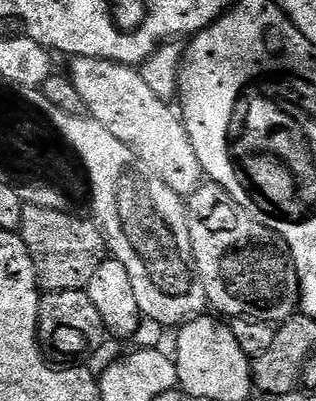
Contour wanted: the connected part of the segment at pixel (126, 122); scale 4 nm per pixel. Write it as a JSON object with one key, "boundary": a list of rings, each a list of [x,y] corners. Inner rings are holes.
{"boundary":[[[74,57],[69,63],[70,80],[80,92],[80,101],[84,101],[89,118],[104,125],[112,137],[124,141],[149,174],[164,181],[168,189],[183,197],[190,196],[202,186],[204,172],[200,157],[196,157],[196,149],[192,149],[185,123],[167,100],[156,97],[156,93],[148,89],[141,70],[96,57]]]}

